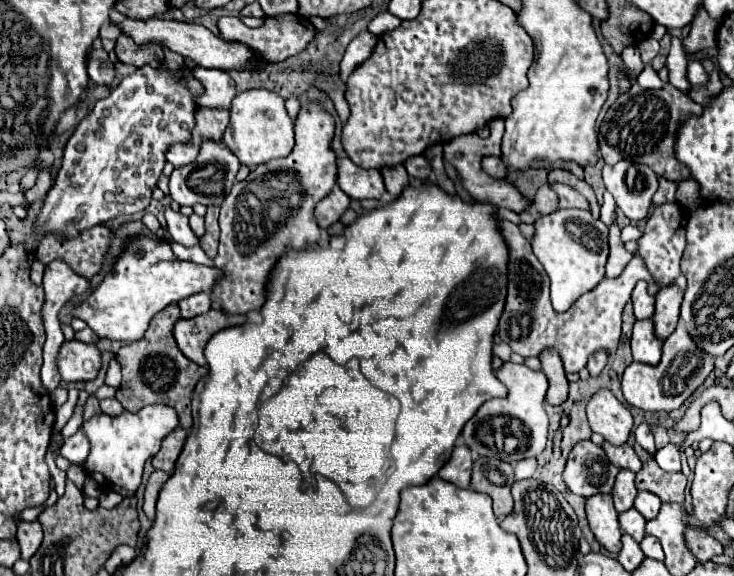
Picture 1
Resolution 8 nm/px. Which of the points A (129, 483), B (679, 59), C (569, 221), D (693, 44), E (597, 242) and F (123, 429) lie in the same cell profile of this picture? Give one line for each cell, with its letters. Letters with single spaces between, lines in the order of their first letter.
A F
B
C E
D

